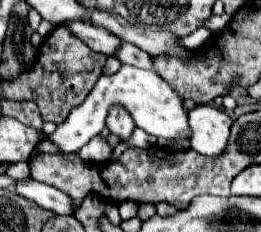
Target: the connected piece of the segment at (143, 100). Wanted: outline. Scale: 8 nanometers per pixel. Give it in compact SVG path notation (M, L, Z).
M122 66L114 76L100 76L88 98L70 112L68 120L60 124L54 134L46 138L56 146L58 152L78 152L90 138L94 138L104 130L108 108L114 104L124 106L130 112L134 124L156 138L166 140L190 138L188 110L184 108L184 100L156 72L146 72L134 66Z

